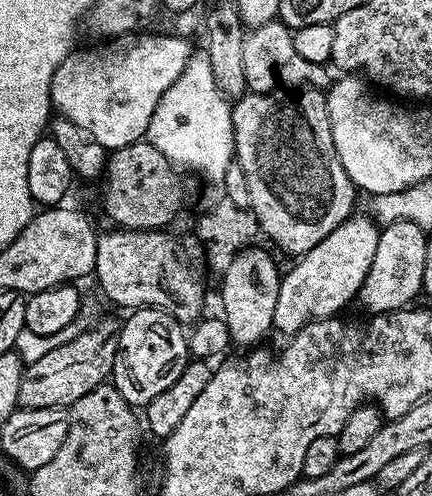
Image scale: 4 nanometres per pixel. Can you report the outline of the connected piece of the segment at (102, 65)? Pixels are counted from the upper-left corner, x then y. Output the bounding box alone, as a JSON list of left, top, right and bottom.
[50,30,192,150]

